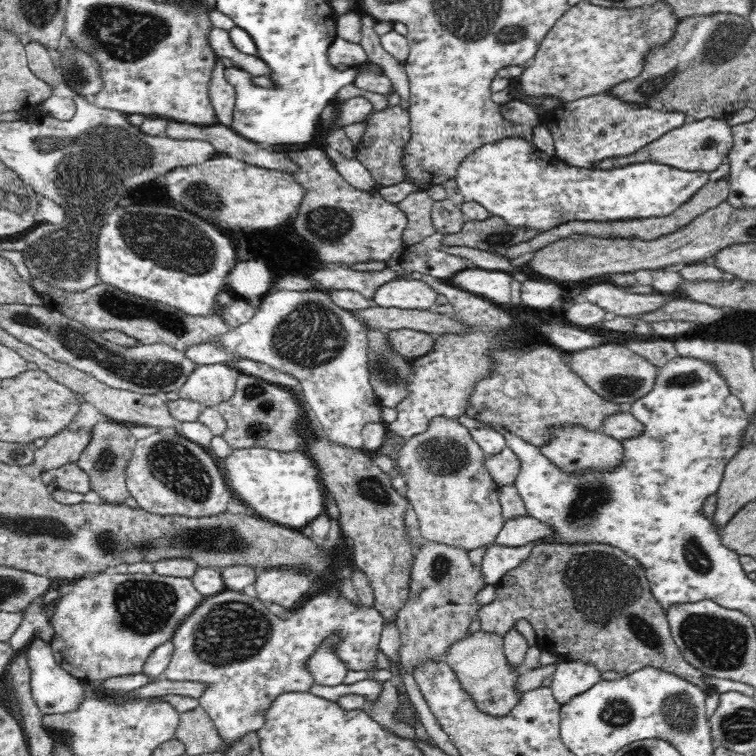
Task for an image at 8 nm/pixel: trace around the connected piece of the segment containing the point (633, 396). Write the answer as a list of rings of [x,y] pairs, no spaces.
[[[612,343],[584,351],[566,353],[566,361],[594,392],[618,404],[630,406],[654,389],[658,369],[649,360],[631,352],[624,344]]]

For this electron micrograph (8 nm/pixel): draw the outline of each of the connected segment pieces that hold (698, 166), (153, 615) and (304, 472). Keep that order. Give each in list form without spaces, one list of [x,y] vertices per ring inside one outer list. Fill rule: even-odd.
[[[708,117],[702,120],[690,120],[686,124],[682,124],[680,128],[670,130],[668,134],[660,136],[658,140],[650,144],[646,144],[644,148],[640,148],[628,156],[622,158],[608,158],[596,164],[596,168],[600,170],[610,170],[612,168],[622,168],[628,164],[638,164],[646,161],[654,161],[655,163],[666,164],[672,168],[679,168],[684,171],[706,171],[709,172],[709,180],[717,181],[727,178],[730,174],[730,163],[728,163],[728,154],[734,146],[734,133],[726,119],[715,119]]]
[[[88,573],[75,580],[71,590],[64,592],[51,610],[49,623],[54,634],[47,647],[63,669],[81,680],[97,681],[121,674],[138,674],[148,656],[168,640],[172,640],[178,625],[205,597],[194,589],[186,577],[150,574]]]
[[[260,447],[236,449],[228,459],[220,461],[220,466],[225,479],[229,480],[243,501],[265,519],[300,530],[326,512],[326,490],[319,481],[315,463],[302,450],[276,452]]]

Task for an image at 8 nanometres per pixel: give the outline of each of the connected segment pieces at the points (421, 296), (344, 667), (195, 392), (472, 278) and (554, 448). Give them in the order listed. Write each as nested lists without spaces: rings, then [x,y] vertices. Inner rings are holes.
[[[399,276],[376,289],[374,306],[402,308],[411,311],[431,311],[436,305],[438,291],[432,285],[409,276]]]
[[[340,631],[328,633],[303,662],[303,668],[319,685],[327,688],[338,686],[344,682],[346,674],[351,671],[348,663],[340,657],[336,649],[340,642],[342,642]]]
[[[225,363],[197,365],[185,386],[178,391],[179,398],[216,408],[234,396],[240,376],[238,371]]]
[[[466,269],[452,276],[451,283],[455,287],[494,300],[498,305],[510,302],[512,292],[511,273],[491,271],[488,269]]]
[[[576,423],[556,425],[549,432],[547,440],[548,442],[542,444],[538,448],[538,451],[564,474],[577,474],[577,476],[582,476],[582,474],[588,474],[588,472],[614,472],[622,464],[626,453],[625,445],[621,440],[604,433],[601,429],[590,429],[586,425]]]

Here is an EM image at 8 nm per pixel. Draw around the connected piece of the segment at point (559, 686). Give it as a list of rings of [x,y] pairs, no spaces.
[[[562,662],[556,664],[557,669],[552,675],[550,689],[558,703],[564,705],[574,695],[590,690],[600,681],[602,672],[596,670],[593,664],[585,662]]]

